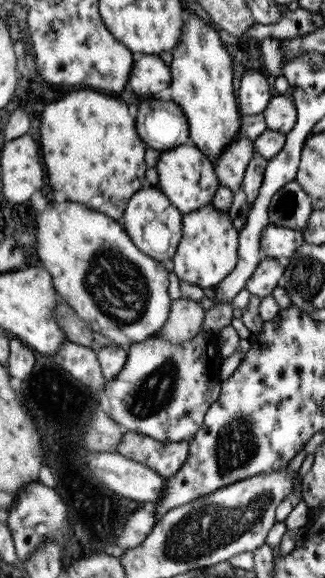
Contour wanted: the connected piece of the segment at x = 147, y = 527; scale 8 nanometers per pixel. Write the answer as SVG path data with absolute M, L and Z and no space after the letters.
M146 502L135 509L126 519L120 534L116 537L116 545L130 549L143 542L156 523L156 515L152 511L153 504Z

